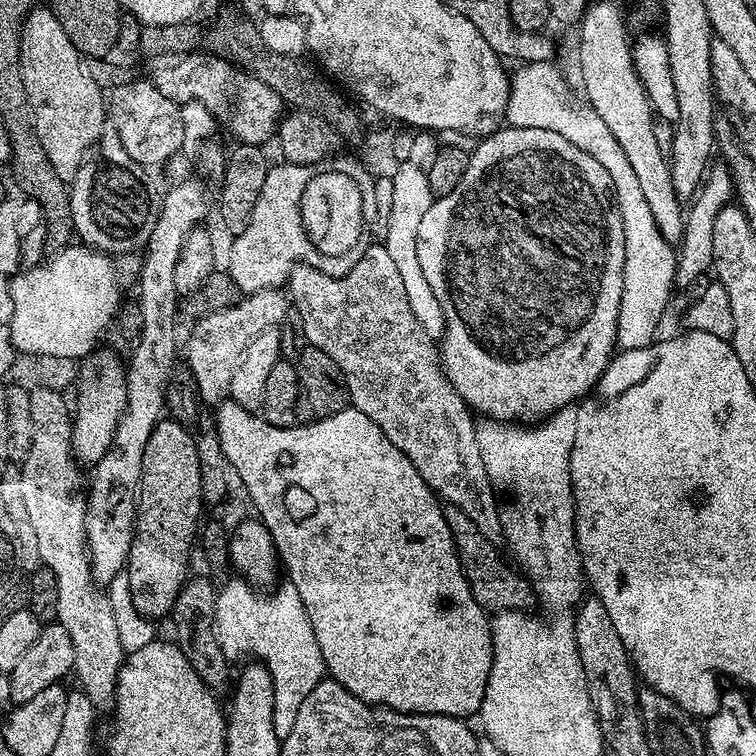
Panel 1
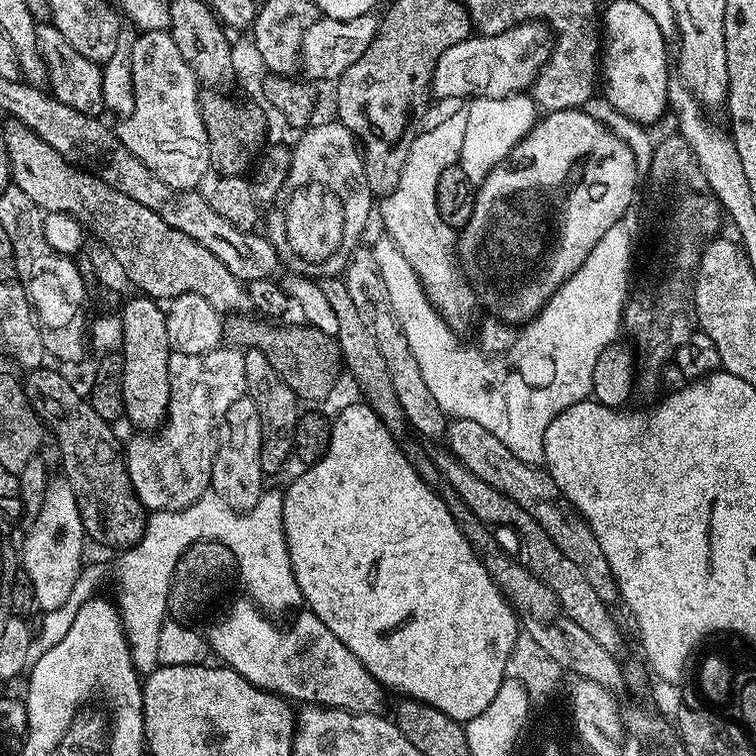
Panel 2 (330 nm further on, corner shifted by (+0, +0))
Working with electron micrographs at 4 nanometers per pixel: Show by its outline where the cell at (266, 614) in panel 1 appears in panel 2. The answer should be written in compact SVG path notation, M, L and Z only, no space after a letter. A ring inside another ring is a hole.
M209 490L190 506L178 509L171 516L160 516L157 512L148 516L148 526L144 533L148 540L156 536L156 524L176 524L176 528L184 528L184 540L217 540L232 551L236 560L238 580L244 583L247 595L253 604L260 607L261 612L292 612L304 604L304 595L294 578L294 570L290 566L290 554L286 546L286 534L282 522L282 506L284 493L277 490L265 490L258 498L258 506L243 513L236 520L228 520L230 509L221 496Z

